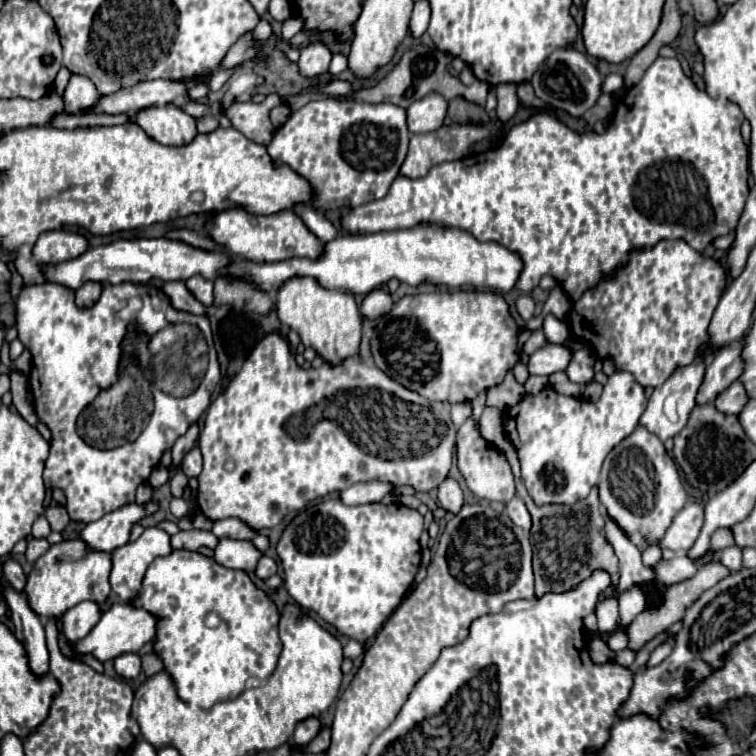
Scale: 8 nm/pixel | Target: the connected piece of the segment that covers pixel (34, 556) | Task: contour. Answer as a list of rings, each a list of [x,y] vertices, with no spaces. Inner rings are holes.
[[[30,538],[28,540],[28,548],[26,548],[26,560],[28,562],[36,562],[46,550],[50,548],[50,544],[48,544],[48,540],[36,540],[36,538]]]

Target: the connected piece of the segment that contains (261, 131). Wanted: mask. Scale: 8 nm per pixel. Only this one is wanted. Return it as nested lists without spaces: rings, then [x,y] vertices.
[[[270,94],[266,96],[264,102],[254,104],[254,102],[234,102],[228,110],[228,118],[236,130],[240,130],[244,136],[254,140],[256,144],[268,146],[274,136],[274,126],[270,122],[270,110],[274,106],[282,104],[280,96]]]

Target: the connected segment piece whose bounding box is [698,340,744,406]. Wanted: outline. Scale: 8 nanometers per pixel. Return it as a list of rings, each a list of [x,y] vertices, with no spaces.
[[[744,340],[738,344],[728,344],[714,356],[712,364],[706,368],[704,384],[698,392],[698,404],[710,404],[724,388],[736,382],[744,372],[744,358],[742,358]]]

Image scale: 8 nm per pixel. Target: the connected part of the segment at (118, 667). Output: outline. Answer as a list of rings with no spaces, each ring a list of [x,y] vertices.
[[[120,654],[118,658],[114,658],[114,670],[118,676],[122,676],[124,680],[132,680],[140,674],[140,656],[138,654]]]

